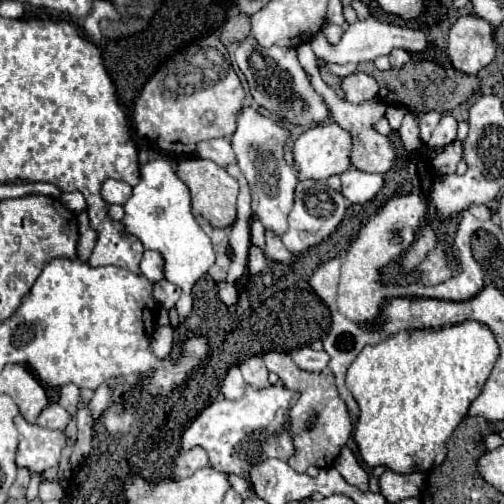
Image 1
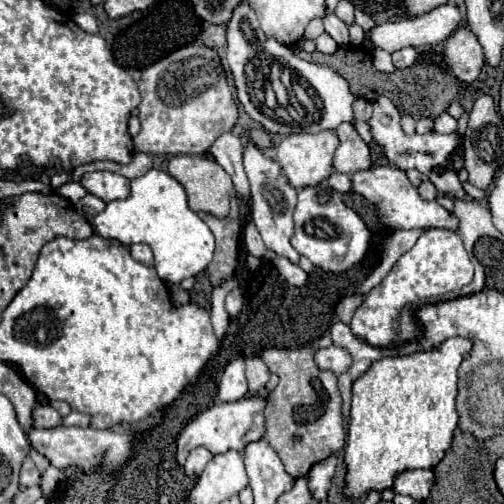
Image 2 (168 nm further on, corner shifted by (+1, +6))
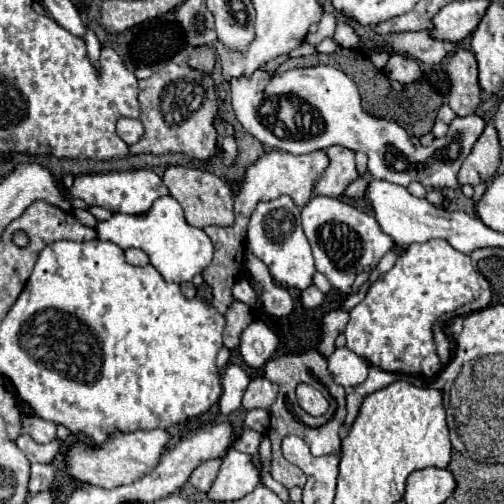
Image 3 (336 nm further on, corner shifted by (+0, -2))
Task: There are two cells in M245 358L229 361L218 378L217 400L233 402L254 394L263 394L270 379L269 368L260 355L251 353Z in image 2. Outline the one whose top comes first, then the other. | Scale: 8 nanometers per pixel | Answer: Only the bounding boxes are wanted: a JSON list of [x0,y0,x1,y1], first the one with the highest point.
[[244,353,270,395],[217,358,248,402]]

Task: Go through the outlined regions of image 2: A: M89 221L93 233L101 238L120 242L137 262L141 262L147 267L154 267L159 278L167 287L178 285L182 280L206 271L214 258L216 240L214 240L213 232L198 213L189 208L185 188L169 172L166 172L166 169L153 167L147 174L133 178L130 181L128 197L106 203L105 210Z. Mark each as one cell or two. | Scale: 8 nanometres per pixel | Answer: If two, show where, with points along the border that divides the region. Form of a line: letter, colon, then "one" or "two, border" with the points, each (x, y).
A: two, border (127, 248), (132, 243), (146, 243), (152, 251), (154, 266)

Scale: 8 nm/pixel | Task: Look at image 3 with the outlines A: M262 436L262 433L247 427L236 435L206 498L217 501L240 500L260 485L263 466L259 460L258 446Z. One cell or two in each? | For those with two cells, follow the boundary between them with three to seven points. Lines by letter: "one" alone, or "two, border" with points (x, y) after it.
A: two, border (231, 447), (248, 453), (260, 472)

